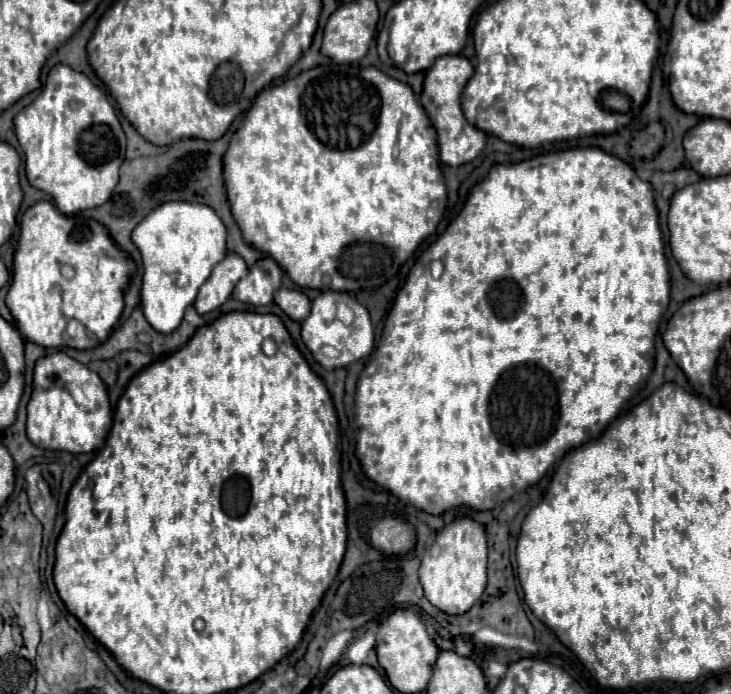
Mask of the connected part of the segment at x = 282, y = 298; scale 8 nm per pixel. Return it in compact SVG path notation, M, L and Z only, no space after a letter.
M281 287L281 289L275 293L275 303L281 307L281 311L283 311L289 319L293 319L293 321L297 321L297 323L301 323L301 321L309 315L309 299L307 299L307 295L301 293L301 291L293 291L293 289Z

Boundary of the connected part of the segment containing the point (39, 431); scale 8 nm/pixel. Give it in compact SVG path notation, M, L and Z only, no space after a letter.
M63 351L45 355L37 361L33 393L27 405L27 437L33 445L53 451L89 453L105 443L111 423L113 417L107 389L97 373Z

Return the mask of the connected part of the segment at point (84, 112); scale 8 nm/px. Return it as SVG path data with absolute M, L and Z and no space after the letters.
M55 65L43 93L15 115L15 133L25 151L29 183L51 195L63 215L101 207L111 197L125 159L125 133L107 95L83 73Z

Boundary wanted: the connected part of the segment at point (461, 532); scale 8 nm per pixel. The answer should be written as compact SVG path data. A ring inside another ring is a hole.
M459 517L445 525L421 559L419 581L431 605L447 615L467 613L487 585L487 539L483 525L469 517Z

